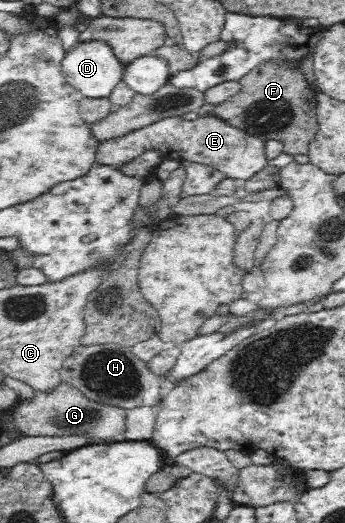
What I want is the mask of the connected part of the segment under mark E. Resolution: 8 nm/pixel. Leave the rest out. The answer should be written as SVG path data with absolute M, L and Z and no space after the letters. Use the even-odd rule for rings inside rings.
M208 114L196 120L185 120L180 116L163 117L162 120L154 121L154 124L132 129L123 136L111 137L98 145L95 162L118 168L150 150L158 151L161 158L189 160L212 166L234 180L252 178L268 166L269 161L263 140L229 125L220 117Z

